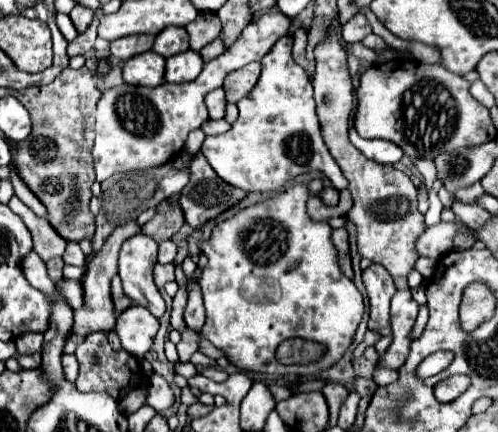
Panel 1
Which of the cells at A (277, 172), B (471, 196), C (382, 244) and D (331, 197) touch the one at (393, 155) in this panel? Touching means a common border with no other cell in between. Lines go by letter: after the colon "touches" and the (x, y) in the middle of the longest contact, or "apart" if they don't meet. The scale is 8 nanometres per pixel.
A: apart
B: apart
C: touches (362, 152)
D: apart

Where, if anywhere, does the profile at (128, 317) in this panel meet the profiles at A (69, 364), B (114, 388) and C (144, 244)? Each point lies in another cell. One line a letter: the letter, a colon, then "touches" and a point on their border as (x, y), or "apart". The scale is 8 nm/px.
A: apart
B: touches (130, 354)
C: touches (147, 309)

